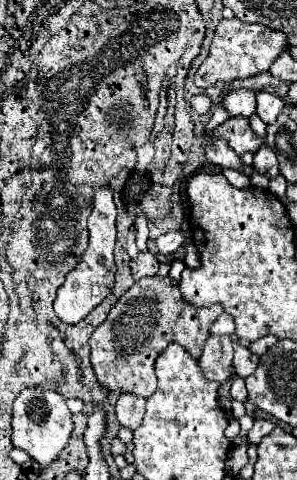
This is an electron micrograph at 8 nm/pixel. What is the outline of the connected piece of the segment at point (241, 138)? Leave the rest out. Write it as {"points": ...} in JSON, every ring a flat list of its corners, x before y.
{"points":[[233,116,229,120,225,120,223,124,219,124,215,130,211,130,213,138,221,138,227,140,227,144,237,152,257,152,261,146,261,140,253,134,249,120,243,116]]}

